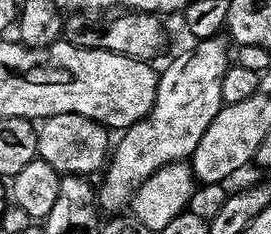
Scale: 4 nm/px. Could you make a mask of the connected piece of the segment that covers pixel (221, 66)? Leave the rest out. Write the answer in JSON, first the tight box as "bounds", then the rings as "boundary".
{"bounds":[97,37,228,215],"boundary":[[[222,37],[200,39],[187,55],[178,55],[166,68],[161,68],[152,109],[140,121],[121,132],[122,140],[115,142],[112,156],[105,168],[101,185],[97,186],[97,206],[105,214],[116,215],[131,202],[139,186],[160,168],[189,160],[191,153],[204,137],[212,117],[224,106],[220,97],[220,81],[228,66],[227,40]]]}

